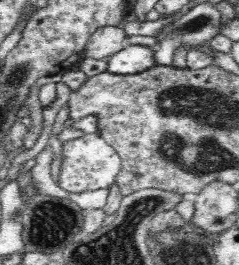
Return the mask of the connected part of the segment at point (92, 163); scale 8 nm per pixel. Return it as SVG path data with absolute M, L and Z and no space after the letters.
M99 133L85 134L81 138L67 140L62 145L62 157L58 184L70 192L88 192L99 188L109 188L115 182L121 169L119 154L102 138Z

